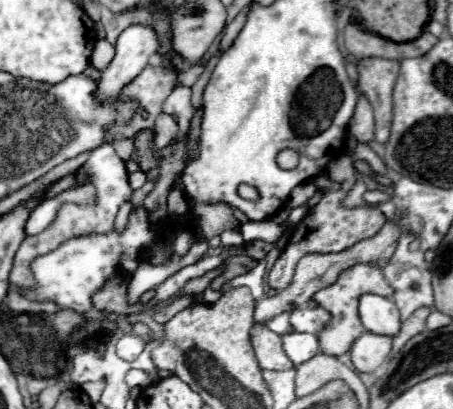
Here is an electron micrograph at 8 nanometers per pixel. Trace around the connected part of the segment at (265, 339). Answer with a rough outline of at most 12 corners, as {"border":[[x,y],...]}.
{"border":[[252,327],[260,369],[290,369],[280,335]]}

